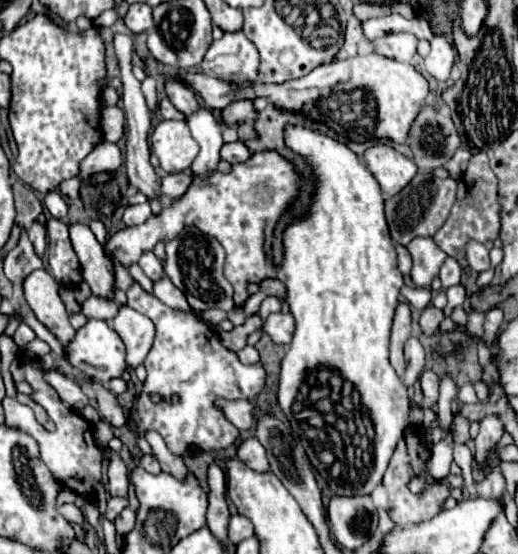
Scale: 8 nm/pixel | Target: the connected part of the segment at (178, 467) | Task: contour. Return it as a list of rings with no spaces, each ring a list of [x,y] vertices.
[[[149,431],[145,435],[145,439],[149,441],[149,445],[153,447],[153,453],[161,465],[163,471],[169,471],[169,475],[177,475],[177,479],[185,479],[185,475],[189,475],[189,469],[187,465],[183,463],[183,459],[175,457],[167,447],[165,447],[165,441],[155,433],[155,431]]]

